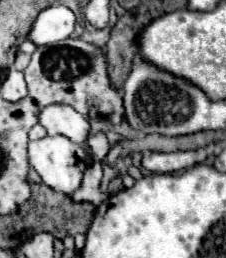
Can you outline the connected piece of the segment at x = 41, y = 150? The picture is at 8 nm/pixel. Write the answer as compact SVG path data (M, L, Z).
M45 136L29 142L29 162L39 172L43 184L55 192L75 192L81 186L85 160L89 154L85 146L63 136Z

